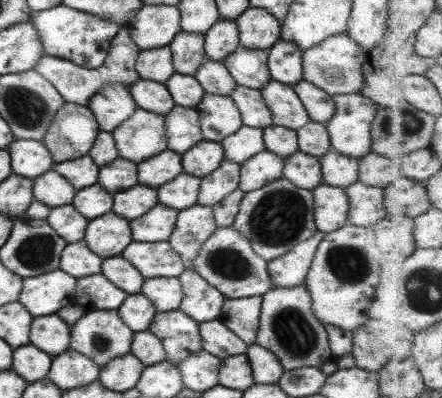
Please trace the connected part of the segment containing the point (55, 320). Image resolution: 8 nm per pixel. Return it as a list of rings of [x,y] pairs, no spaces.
[[[56,314],[38,316],[31,321],[28,343],[51,357],[56,356],[69,347],[69,328]]]

